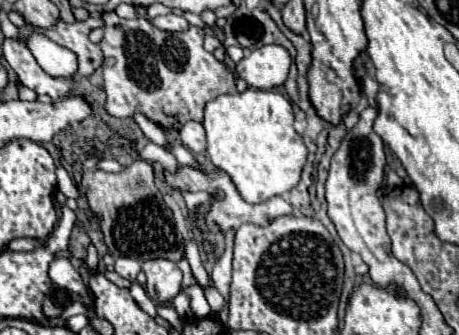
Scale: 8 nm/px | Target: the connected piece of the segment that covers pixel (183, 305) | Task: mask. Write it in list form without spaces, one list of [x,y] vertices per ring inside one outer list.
[[[180,292],[172,301],[172,305],[181,318],[188,318],[192,316],[192,311],[190,309],[190,299],[184,293]]]

